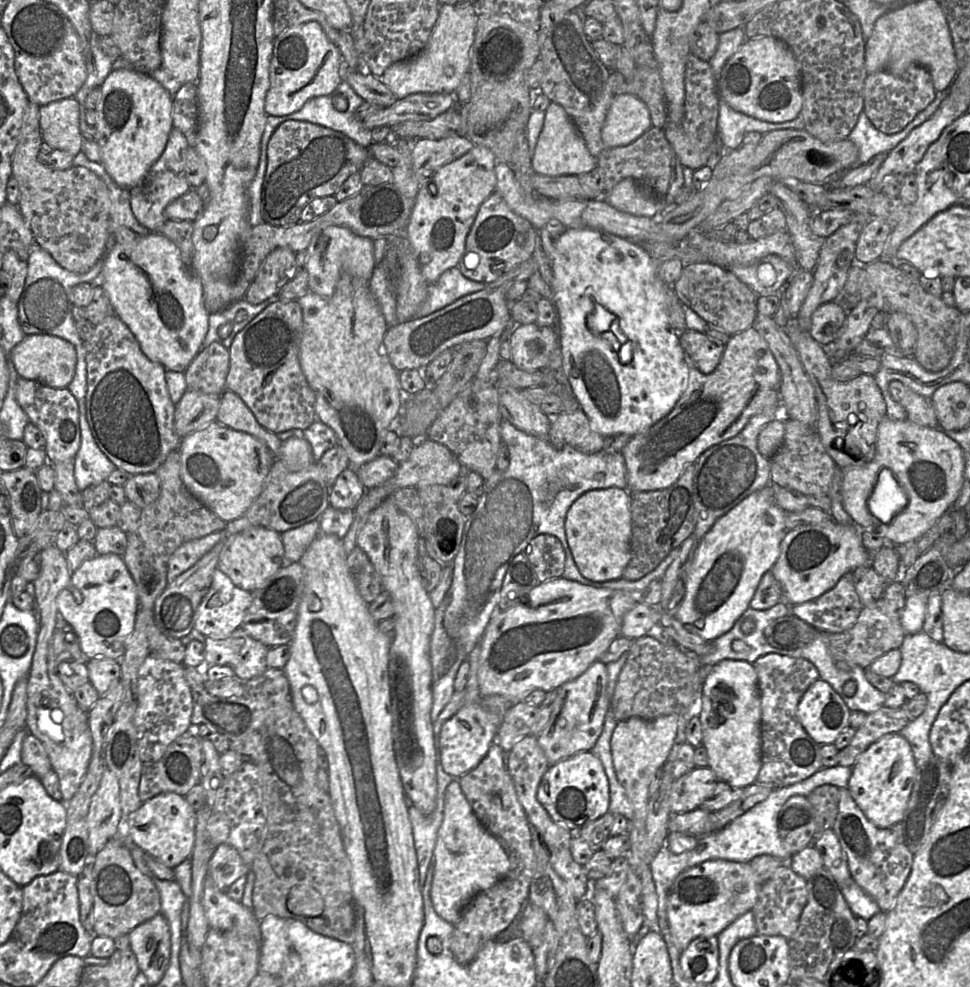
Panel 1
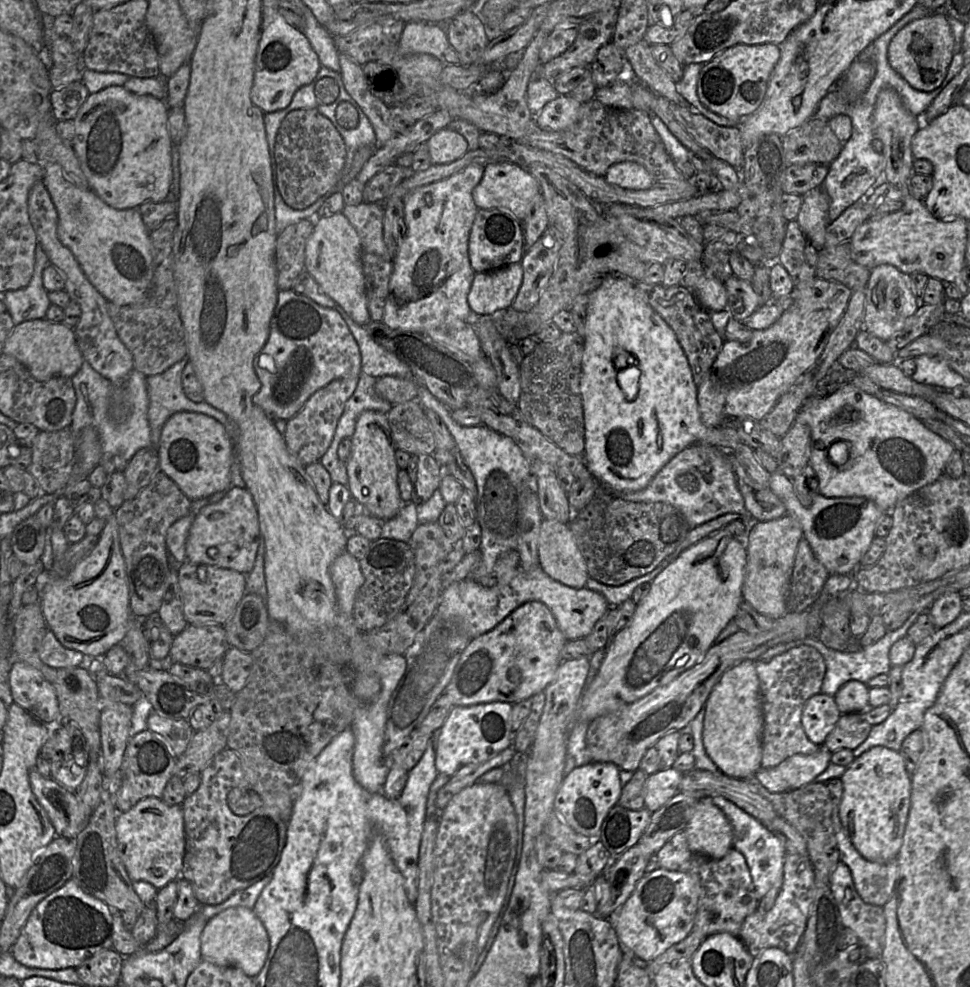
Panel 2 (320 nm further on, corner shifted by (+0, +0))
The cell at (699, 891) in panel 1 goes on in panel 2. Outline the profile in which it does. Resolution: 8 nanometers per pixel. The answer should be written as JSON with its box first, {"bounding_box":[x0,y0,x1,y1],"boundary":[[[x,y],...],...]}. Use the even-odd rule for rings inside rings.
{"bounding_box":[608,868,700,963],"boundary":[[[658,868],[638,881],[629,898],[608,919],[624,951],[649,963],[692,932],[700,896],[695,877]]]}

